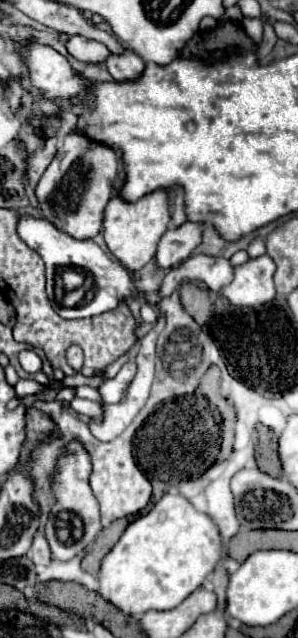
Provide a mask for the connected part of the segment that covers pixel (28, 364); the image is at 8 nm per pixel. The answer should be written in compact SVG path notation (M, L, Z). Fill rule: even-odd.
M26 349L20 353L20 365L26 373L38 373L42 371L42 359L32 349Z

